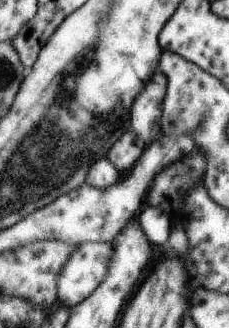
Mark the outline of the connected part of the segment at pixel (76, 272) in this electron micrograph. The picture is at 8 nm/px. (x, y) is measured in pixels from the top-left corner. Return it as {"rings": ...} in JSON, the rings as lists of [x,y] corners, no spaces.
{"rings":[[[83,242],[71,254],[57,278],[58,302],[69,308],[86,300],[107,275],[112,245],[108,242]]]}

